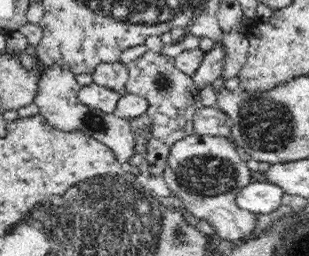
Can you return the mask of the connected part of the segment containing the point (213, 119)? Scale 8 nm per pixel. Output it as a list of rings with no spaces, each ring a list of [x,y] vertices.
[[[216,105],[197,108],[193,115],[193,133],[228,137],[232,133],[233,121]]]

